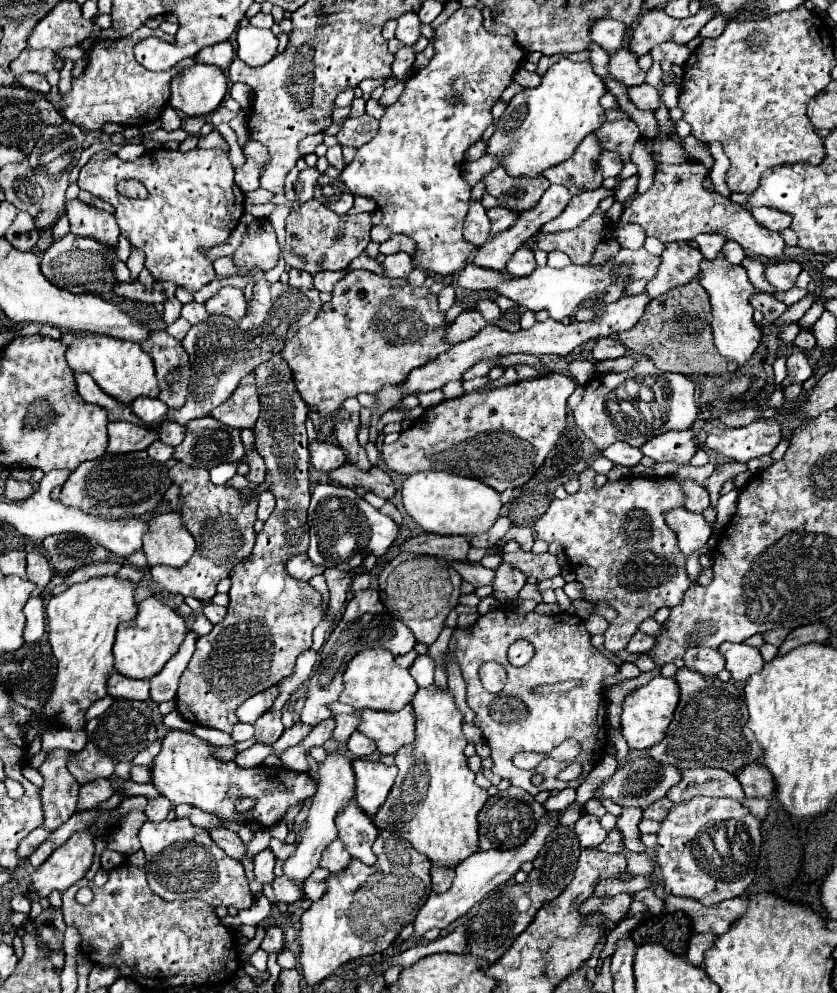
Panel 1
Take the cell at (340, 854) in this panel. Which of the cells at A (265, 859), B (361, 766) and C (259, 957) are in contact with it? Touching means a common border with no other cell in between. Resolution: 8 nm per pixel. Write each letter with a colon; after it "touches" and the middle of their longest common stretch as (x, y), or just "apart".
A: apart
B: apart
C: apart

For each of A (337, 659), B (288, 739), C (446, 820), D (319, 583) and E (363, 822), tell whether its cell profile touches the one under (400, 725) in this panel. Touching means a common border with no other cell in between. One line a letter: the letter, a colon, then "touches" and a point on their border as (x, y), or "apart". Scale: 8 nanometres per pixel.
A: touches (328, 707)
B: apart
C: touches (412, 733)
D: apart
E: apart

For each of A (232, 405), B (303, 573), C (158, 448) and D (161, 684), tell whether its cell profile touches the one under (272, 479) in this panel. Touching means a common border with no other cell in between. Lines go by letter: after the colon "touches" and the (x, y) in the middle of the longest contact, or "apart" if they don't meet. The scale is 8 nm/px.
A: touches (259, 405)
B: touches (287, 570)
C: apart
D: touches (185, 668)

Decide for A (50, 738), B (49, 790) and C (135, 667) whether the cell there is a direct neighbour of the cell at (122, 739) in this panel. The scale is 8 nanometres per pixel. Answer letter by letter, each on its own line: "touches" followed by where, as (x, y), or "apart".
A: touches (87, 740)
B: touches (69, 770)
C: apart

